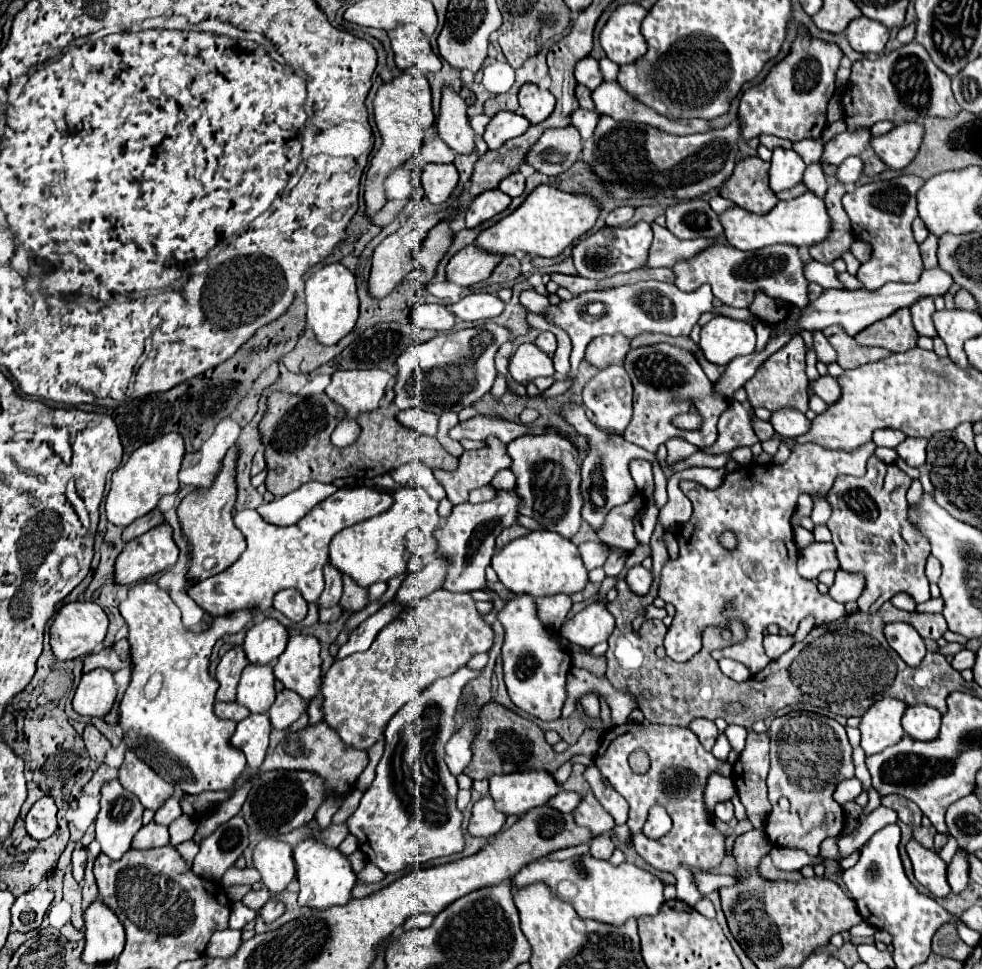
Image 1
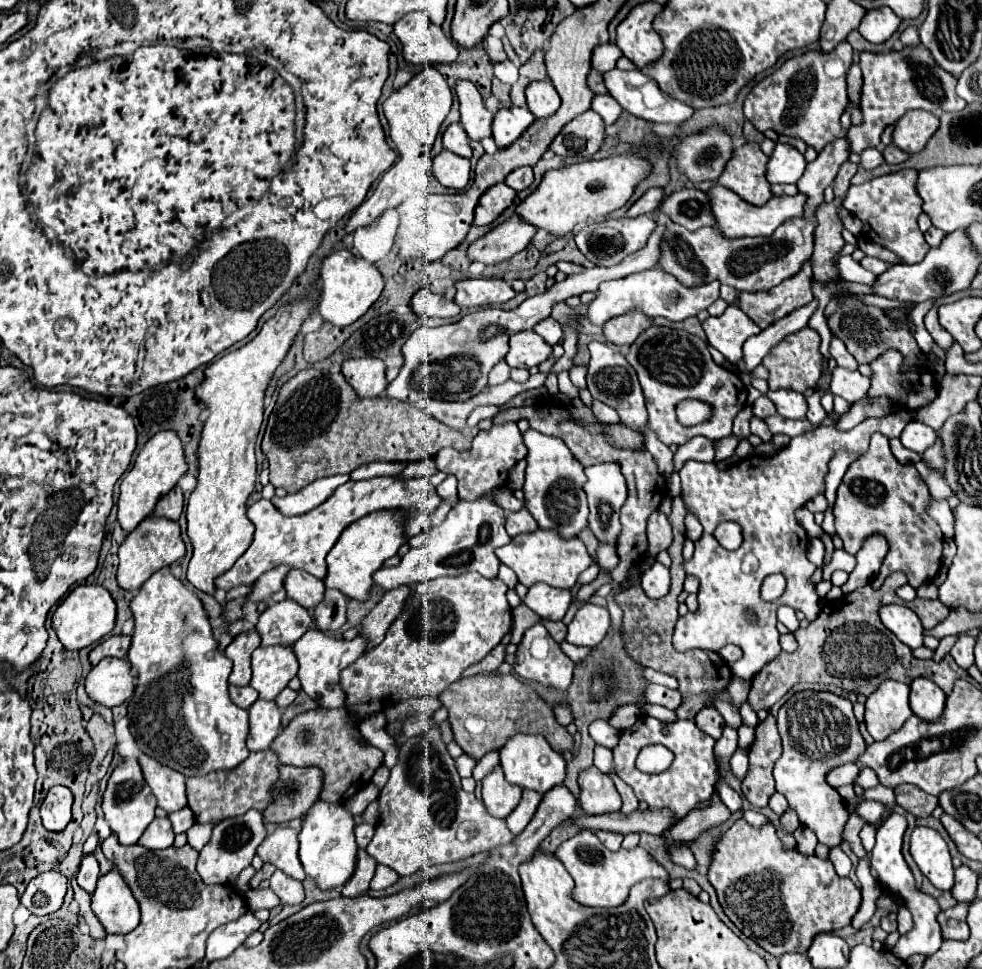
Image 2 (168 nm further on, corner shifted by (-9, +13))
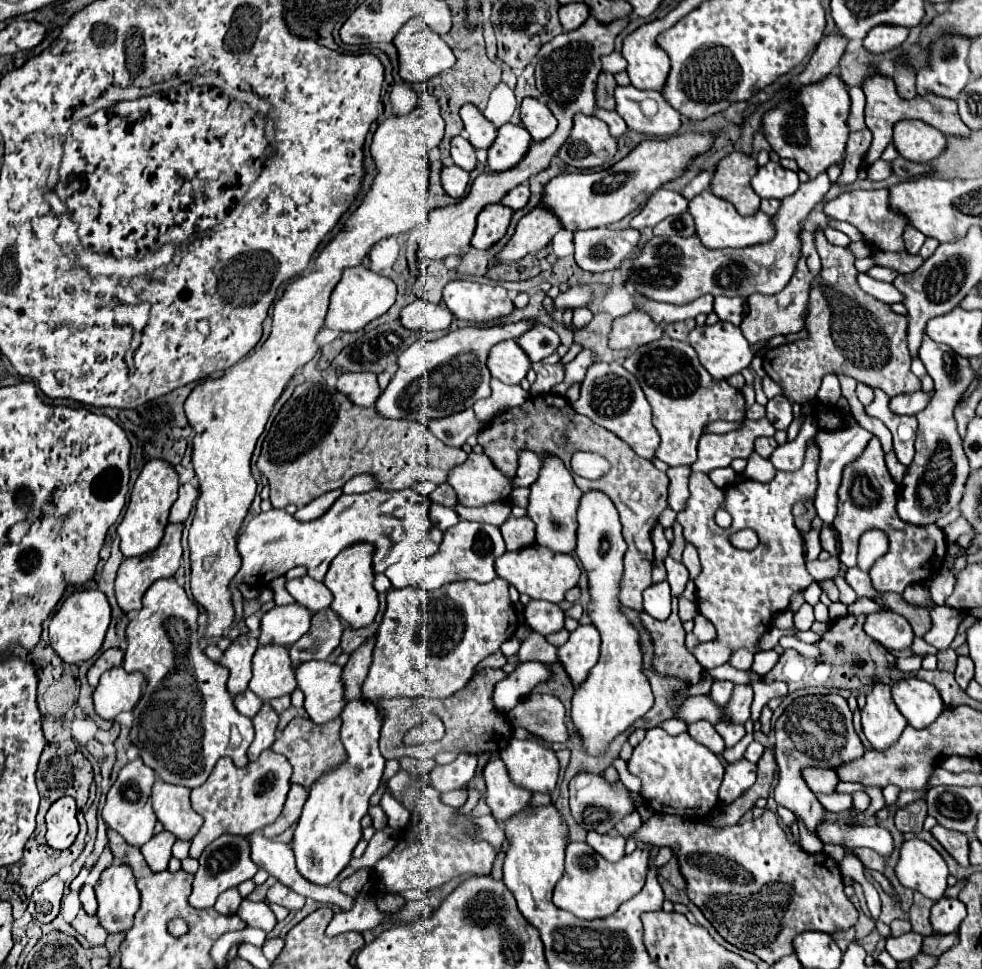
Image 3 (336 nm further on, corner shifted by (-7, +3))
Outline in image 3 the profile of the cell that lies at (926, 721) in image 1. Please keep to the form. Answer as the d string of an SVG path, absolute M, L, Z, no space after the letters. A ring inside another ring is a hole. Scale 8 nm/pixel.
M917 678L897 682L893 686L893 700L913 728L931 726L945 710L939 692L929 682Z

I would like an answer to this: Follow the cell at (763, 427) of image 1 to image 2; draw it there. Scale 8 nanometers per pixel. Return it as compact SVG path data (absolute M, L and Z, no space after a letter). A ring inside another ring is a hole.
M761 396L761 398L757 398L757 400L753 402L753 414L755 414L757 418L771 416L771 414L775 414L775 404L773 404L767 396Z

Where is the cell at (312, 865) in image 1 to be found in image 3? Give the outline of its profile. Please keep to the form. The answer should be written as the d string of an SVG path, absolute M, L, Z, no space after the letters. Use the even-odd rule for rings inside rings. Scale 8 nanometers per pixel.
M351 700L341 720L341 742L347 750L347 762L313 784L293 836L297 868L303 878L317 886L329 886L349 864L353 848L361 840L361 818L367 814L369 798L377 790L385 766L377 744L381 730L377 708L363 700Z

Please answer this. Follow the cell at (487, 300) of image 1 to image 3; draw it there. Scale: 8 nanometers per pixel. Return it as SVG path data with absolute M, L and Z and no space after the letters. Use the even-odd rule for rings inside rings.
M469 280L449 282L443 290L443 302L459 320L477 324L507 316L513 310L503 286L485 286Z

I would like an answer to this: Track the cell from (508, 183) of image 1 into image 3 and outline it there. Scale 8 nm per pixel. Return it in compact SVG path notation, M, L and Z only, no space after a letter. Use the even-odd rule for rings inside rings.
M519 184L519 186L515 186L511 192L507 192L503 196L501 204L509 206L513 210L519 210L519 208L523 208L527 204L527 200L529 200L529 188L525 184Z

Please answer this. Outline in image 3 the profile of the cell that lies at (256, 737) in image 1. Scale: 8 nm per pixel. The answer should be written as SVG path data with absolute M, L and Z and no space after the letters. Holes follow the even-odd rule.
M265 702L261 706L261 710L257 712L257 716L253 716L253 726L255 726L255 740L247 750L249 760L257 760L259 754L267 748L271 748L271 744L275 742L275 730L277 730L277 722L279 716L277 712Z

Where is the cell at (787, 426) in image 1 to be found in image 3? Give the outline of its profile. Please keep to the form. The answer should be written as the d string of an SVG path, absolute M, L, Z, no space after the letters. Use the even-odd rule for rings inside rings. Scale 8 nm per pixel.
M775 396L767 402L767 420L777 428L777 430L787 430L789 424L793 422L793 410L791 402L785 396Z

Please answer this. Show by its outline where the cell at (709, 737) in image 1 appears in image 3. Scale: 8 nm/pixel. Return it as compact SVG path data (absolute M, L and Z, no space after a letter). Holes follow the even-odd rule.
M699 720L699 722L693 722L689 724L689 734L695 742L707 746L711 752L719 754L725 750L725 744L723 744L723 738L717 734L715 726L707 720Z

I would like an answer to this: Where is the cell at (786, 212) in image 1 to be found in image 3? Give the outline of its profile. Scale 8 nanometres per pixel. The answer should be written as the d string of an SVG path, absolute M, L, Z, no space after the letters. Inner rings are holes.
M701 192L689 202L689 212L695 218L697 234L707 248L747 248L747 246L757 246L757 244L767 244L773 240L775 234L775 224L773 216L763 214L761 210L753 216L741 216L731 202L721 200L719 196L707 192Z

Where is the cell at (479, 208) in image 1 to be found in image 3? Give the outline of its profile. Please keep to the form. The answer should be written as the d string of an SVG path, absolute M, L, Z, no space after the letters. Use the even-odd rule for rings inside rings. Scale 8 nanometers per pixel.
M503 204L485 206L477 216L477 228L475 228L471 246L483 250L483 248L489 248L491 244L495 244L497 240L501 240L507 232L511 214L513 214L513 210Z

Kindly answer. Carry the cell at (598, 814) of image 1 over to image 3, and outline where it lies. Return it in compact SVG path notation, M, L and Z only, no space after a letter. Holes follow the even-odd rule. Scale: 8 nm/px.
M581 772L573 776L569 782L569 792L571 792L571 814L577 820L577 824L581 824L585 830L595 830L599 834L613 830L617 820L629 814L629 810L635 810L627 796L627 788L623 784L611 786L609 782L603 780L603 776L597 774Z

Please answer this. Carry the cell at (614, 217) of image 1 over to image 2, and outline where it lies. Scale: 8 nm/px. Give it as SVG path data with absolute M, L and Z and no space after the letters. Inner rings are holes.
M649 188L649 190L627 210L627 216L629 216L629 218L637 218L637 216L643 216L643 214L651 214L651 212L661 204L663 198L665 198L665 190L663 190L663 188Z

